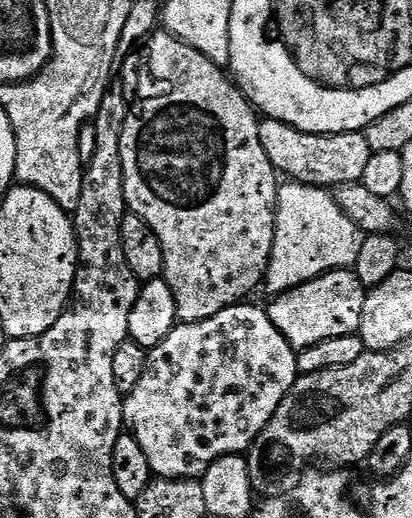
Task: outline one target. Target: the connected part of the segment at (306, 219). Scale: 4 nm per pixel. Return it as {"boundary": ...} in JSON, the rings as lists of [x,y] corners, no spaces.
{"boundary":[[[288,181],[279,187],[279,201],[275,207],[275,239],[271,263],[267,265],[265,287],[271,296],[278,296],[329,270],[354,267],[360,245],[359,227],[349,220],[326,189]]]}

